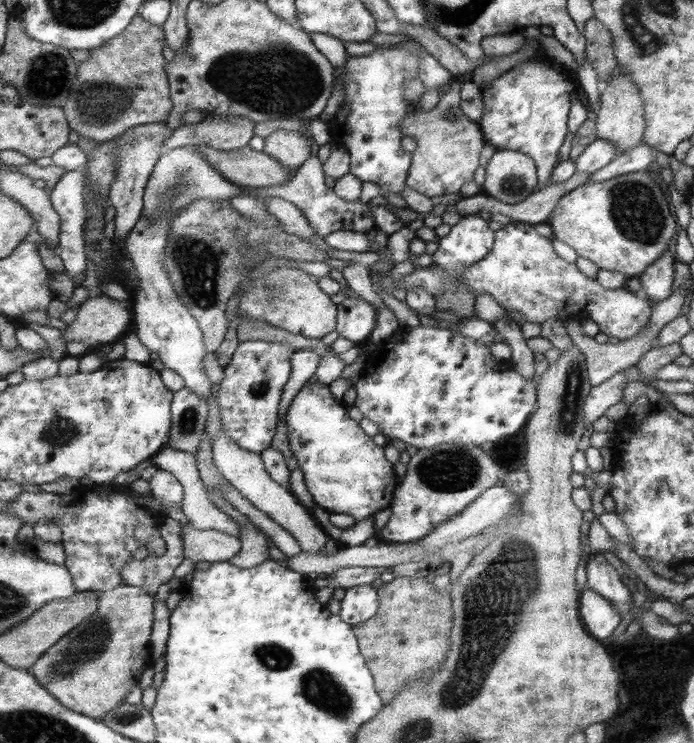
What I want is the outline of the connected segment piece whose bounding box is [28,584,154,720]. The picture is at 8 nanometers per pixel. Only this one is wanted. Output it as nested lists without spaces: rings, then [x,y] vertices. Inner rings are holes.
[[[127,584],[99,593],[97,611],[63,635],[54,645],[47,647],[46,652],[41,654],[28,671],[63,706],[101,720],[105,714],[124,703],[124,698],[138,684],[144,670],[152,666],[150,632],[154,620],[153,599],[146,590]]]

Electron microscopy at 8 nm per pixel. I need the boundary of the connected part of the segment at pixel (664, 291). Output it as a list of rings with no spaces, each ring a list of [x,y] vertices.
[[[665,249],[657,259],[651,262],[646,272],[638,275],[637,278],[642,288],[639,292],[640,296],[659,302],[670,295],[671,284],[673,284],[673,265],[676,259],[673,251],[669,249]]]

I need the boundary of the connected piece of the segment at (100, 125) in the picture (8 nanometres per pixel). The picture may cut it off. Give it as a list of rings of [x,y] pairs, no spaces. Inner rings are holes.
[[[135,16],[134,21],[118,37],[113,37],[106,45],[89,51],[89,57],[85,59],[85,62],[81,62],[81,66],[77,66],[76,72],[79,74],[76,74],[75,81],[78,84],[74,85],[67,100],[61,106],[71,131],[75,131],[81,138],[102,143],[115,138],[118,134],[123,134],[125,130],[129,130],[133,126],[162,123],[173,108],[169,79],[166,77],[165,71],[166,64],[161,54],[166,42],[165,37],[162,27],[151,25],[141,16]]]

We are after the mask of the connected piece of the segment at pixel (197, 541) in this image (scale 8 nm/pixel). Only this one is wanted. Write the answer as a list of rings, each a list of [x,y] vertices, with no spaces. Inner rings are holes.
[[[191,524],[181,526],[181,546],[184,558],[191,562],[223,562],[236,556],[240,541],[233,536],[213,530],[195,530]]]

